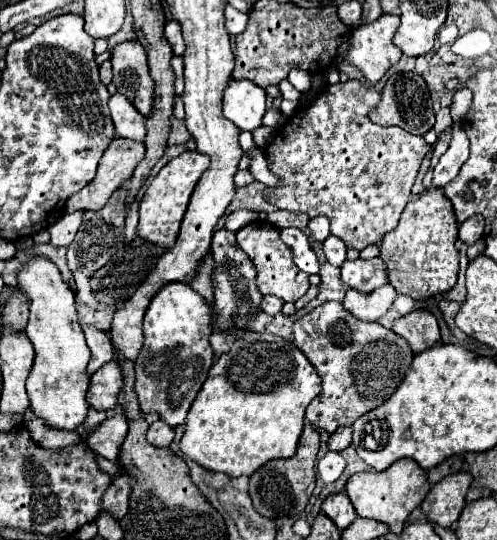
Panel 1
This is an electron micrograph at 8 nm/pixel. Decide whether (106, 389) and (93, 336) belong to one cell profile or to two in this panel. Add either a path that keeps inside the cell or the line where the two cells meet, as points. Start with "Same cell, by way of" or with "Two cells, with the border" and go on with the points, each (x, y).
Two cells, with the border (89, 376), (92, 376), (98, 369), (100, 369), (100, 367), (102, 367), (102, 365), (108, 363), (108, 361), (116, 359)

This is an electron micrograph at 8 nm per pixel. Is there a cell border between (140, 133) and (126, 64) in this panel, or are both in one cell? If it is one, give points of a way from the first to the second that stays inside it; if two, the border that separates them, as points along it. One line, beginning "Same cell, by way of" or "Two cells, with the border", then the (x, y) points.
Two cells, with the border (117, 92), (128, 97), (134, 104), (134, 107), (146, 116)

